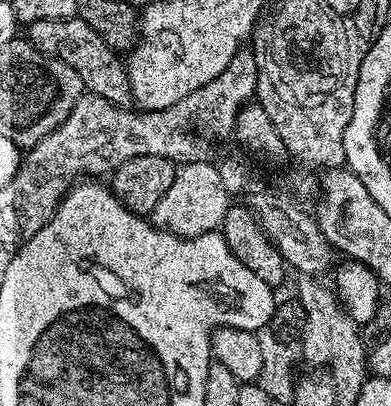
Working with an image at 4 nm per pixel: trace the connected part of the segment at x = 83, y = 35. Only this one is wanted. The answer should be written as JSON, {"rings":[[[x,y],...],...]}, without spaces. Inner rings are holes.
{"rings":[[[78,16],[67,20],[52,19],[51,22],[35,22],[28,25],[29,42],[45,56],[52,56],[79,74],[82,87],[91,93],[107,98],[109,102],[121,107],[132,103],[132,92],[128,69],[120,55],[104,42],[103,38]]]}

